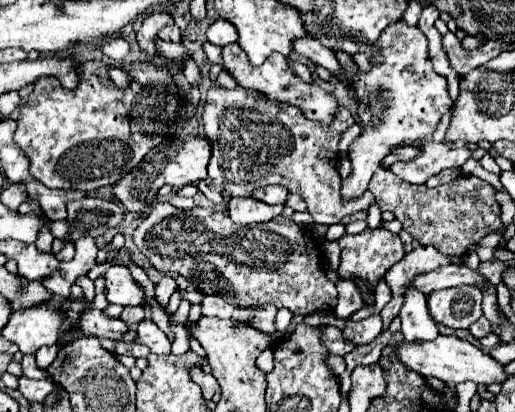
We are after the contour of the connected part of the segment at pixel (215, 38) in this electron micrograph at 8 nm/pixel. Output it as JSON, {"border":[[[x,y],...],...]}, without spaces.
{"border":[[[216,19],[208,31],[206,31],[206,37],[210,43],[214,45],[228,45],[228,43],[234,43],[238,41],[238,33],[236,33],[236,27],[232,23],[226,23],[226,19]]]}

